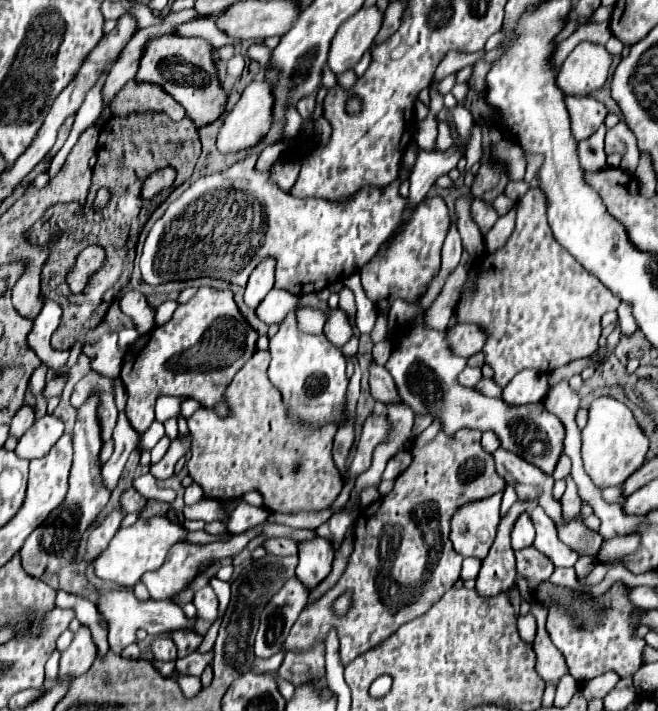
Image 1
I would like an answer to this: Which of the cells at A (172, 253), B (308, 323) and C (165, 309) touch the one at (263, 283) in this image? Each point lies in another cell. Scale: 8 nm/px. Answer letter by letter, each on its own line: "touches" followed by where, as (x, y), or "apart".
A: touches (274, 268)
B: apart
C: apart

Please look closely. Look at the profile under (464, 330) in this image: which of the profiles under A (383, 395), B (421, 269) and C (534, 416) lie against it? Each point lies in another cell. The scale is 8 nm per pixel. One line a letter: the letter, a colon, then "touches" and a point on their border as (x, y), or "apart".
A: apart
B: apart
C: touches (452, 349)

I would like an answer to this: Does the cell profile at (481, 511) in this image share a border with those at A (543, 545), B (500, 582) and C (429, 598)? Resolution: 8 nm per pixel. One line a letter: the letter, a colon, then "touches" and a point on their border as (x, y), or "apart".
A: apart
B: touches (492, 542)
C: touches (453, 517)

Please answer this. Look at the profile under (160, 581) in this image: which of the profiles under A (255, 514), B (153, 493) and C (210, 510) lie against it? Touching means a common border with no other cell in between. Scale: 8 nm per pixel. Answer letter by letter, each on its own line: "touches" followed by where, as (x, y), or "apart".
A: touches (248, 530)
B: apart
C: apart

